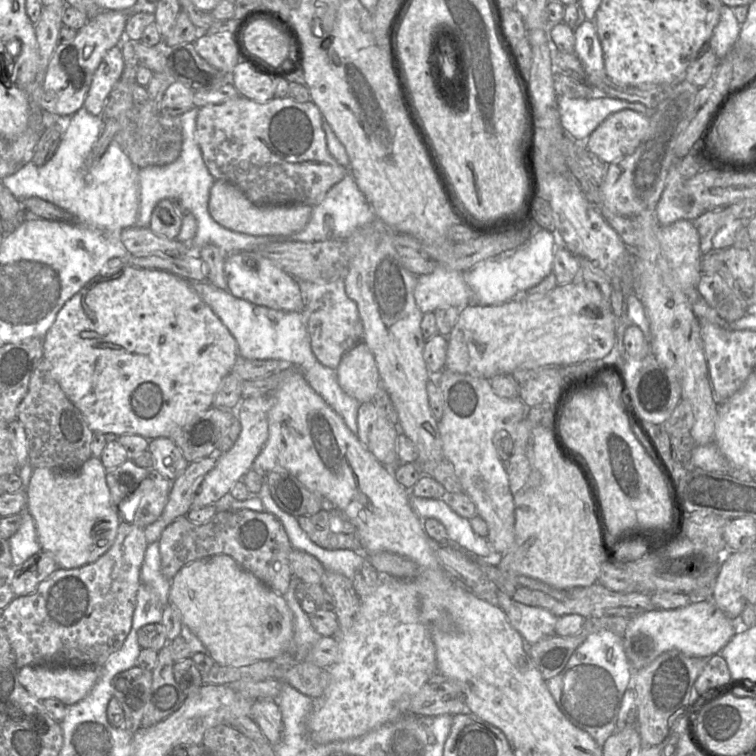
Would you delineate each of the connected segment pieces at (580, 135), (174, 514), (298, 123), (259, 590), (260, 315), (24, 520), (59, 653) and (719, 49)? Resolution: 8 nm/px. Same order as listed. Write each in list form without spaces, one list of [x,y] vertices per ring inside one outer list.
[[[610,96],[600,98],[557,97],[560,122],[564,131],[575,139],[586,139],[612,113],[630,109],[650,115],[653,109],[640,102],[630,102]]]
[[[217,455],[191,462],[184,472],[172,481],[168,500],[160,518],[167,524],[185,516],[191,509],[196,491],[205,475],[214,468]]]
[[[238,96],[235,99],[228,100],[221,104],[207,105],[199,109],[196,118],[196,139],[198,141],[204,163],[213,178],[215,180],[223,180],[234,184],[252,203],[257,205],[305,204],[315,206],[324,199],[332,186],[349,174],[349,168],[341,166],[329,153],[325,131],[322,127],[322,120],[322,114],[312,101],[300,103],[290,97],[274,97],[266,103],[258,103],[245,97]]]
[[[227,554],[213,555],[183,566],[171,580],[169,603],[178,608],[182,624],[199,638],[209,656],[219,665],[243,666],[254,661],[277,659],[292,642],[294,618],[283,596],[243,569]]]
[[[188,281],[233,335],[241,357],[250,360],[283,360],[291,363],[304,376],[310,387],[343,419],[349,430],[357,435],[357,413],[360,403],[341,389],[335,371],[323,366],[313,354],[309,333],[300,312],[286,312],[259,306],[233,296],[227,289],[216,288],[207,281]]]
[[[27,507],[21,513],[21,524],[18,531],[9,539],[13,567],[21,566],[28,558],[41,551],[38,542],[36,524]]]
[[[124,521],[113,545],[95,562],[73,569],[59,567],[34,593],[15,597],[1,615],[17,668],[102,666],[130,632],[147,547],[144,528]]]
[[[722,5],[720,19],[713,30],[708,48],[716,54],[718,60],[724,58],[737,42],[740,34],[740,24],[747,16],[748,6],[729,7]]]

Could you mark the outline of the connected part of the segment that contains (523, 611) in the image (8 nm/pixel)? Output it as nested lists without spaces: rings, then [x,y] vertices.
[[[500,589],[497,606],[527,645],[555,635],[557,617],[548,610],[515,601]]]

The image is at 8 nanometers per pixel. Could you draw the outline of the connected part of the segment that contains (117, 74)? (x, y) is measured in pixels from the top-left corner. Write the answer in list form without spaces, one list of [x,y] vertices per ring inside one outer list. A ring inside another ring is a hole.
[[[121,44],[110,48],[96,69],[84,100],[84,108],[92,115],[102,114],[107,96],[121,78],[125,68]]]

